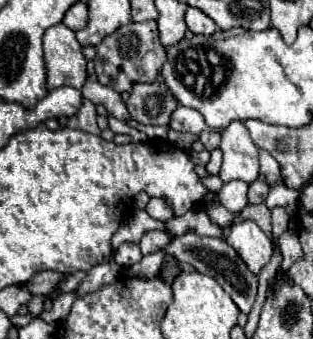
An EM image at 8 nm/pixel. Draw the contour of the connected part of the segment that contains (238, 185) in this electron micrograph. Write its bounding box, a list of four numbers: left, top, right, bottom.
[217,181,247,213]

